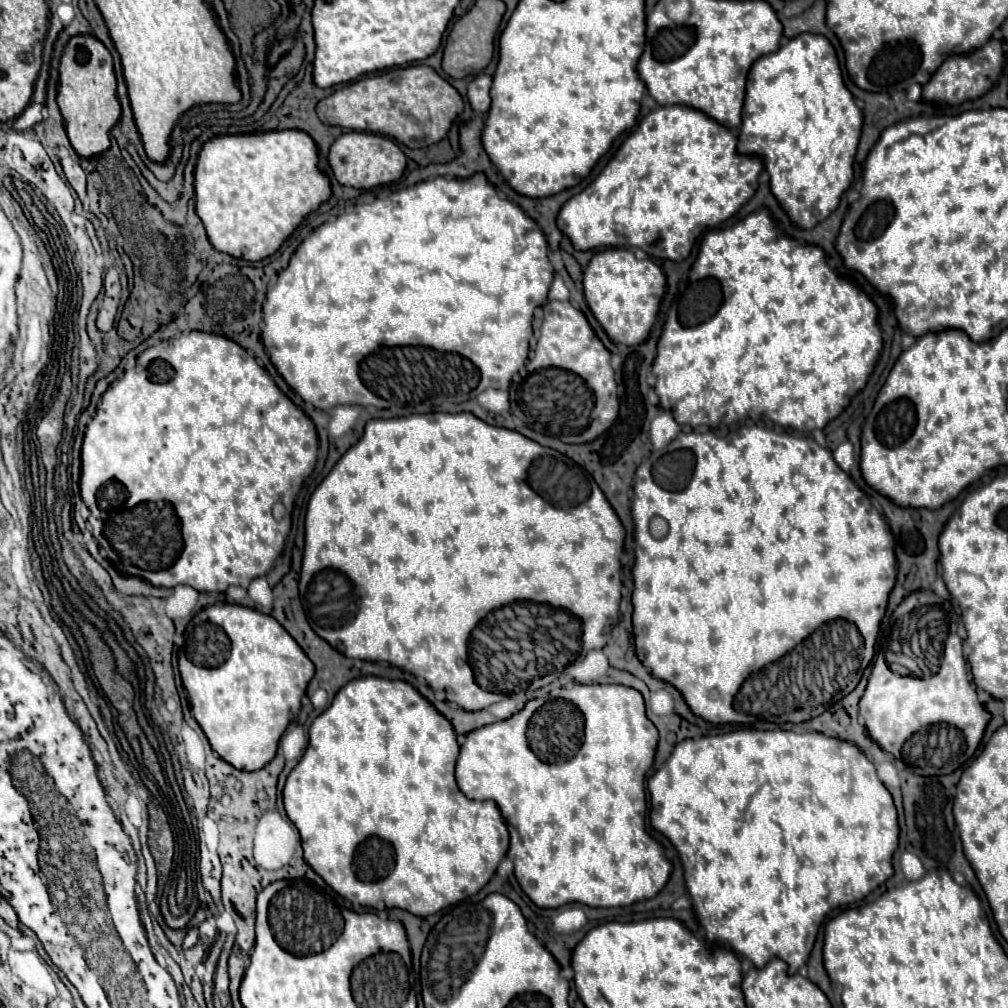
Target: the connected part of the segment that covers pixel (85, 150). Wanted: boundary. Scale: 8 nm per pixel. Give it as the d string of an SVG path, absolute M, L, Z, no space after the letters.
M93 35L71 37L65 45L59 65L59 95L57 103L65 117L65 127L73 149L81 157L95 157L109 149L111 129L121 119L121 103L117 99L117 77L113 57L107 47Z

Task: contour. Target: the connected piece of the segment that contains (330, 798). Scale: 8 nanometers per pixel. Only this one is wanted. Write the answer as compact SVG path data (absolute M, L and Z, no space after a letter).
M359 677L355 681L349 681L339 689L335 695L331 707L327 707L309 727L309 745L297 767L289 773L285 789L283 789L283 803L287 817L293 821L293 825L301 833L301 843L305 851L305 861L319 873L341 897L353 901L355 905L365 907L377 907L379 903L385 903L385 907L399 907L413 915L427 917L433 915L453 903L459 903L471 895L475 895L479 889L487 885L487 881L493 877L499 861L505 857L509 849L509 831L501 817L499 807L495 801L473 801L467 799L461 789L455 783L455 761L459 757L459 743L455 727L449 719L445 719L431 701L427 701L411 683L401 679L385 679L385 677Z

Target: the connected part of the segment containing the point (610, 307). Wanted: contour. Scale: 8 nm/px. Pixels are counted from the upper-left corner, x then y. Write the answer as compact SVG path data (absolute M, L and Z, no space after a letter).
M605 249L593 255L585 269L583 289L585 299L597 321L615 343L639 345L647 339L665 293L665 273L649 257L637 259L631 249Z

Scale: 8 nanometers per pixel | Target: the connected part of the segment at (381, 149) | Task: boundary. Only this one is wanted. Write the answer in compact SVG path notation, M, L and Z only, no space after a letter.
M349 131L337 137L335 143L331 145L329 165L341 185L349 185L355 189L371 189L371 187L385 185L399 179L407 167L407 157L399 149L399 145L393 143L389 137L375 135L375 133Z

